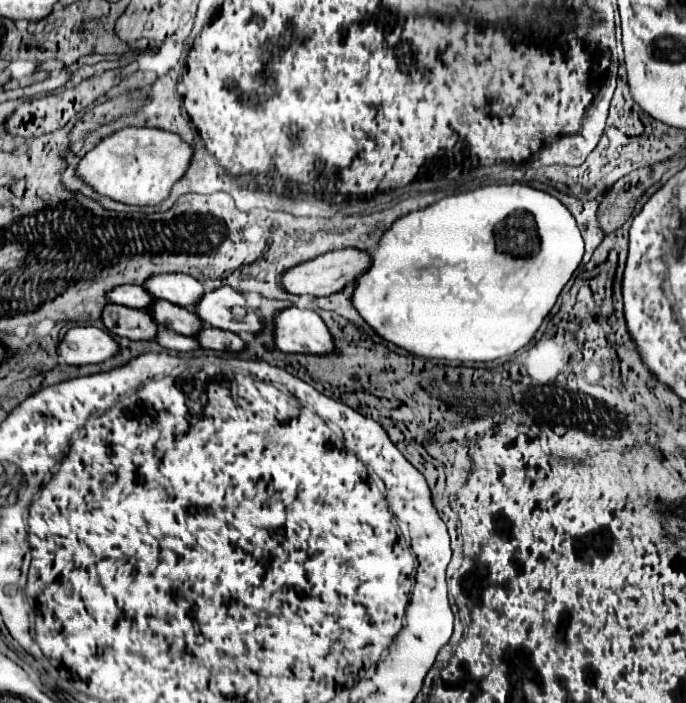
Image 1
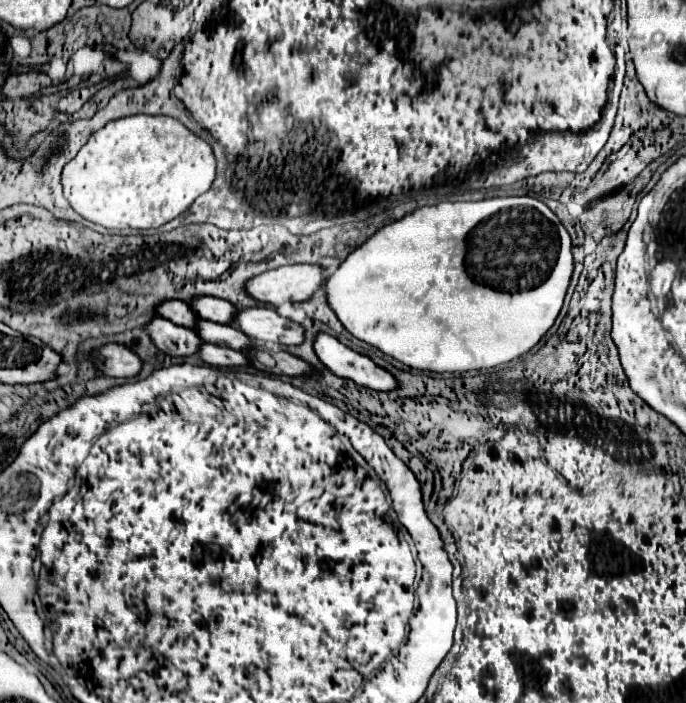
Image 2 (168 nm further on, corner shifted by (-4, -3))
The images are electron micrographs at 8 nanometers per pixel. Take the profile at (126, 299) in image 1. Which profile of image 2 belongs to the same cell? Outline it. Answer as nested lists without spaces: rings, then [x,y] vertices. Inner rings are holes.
[[[164,300],[162,304],[156,304],[156,314],[186,328],[192,328],[194,320],[198,318],[194,312],[190,312],[190,306],[182,300]]]

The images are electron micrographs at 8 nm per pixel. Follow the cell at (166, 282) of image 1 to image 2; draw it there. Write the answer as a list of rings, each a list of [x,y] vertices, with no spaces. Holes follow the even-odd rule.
[[[194,296],[194,300],[190,300],[188,306],[194,312],[198,312],[200,318],[220,324],[230,324],[230,316],[234,316],[234,306],[216,296]]]

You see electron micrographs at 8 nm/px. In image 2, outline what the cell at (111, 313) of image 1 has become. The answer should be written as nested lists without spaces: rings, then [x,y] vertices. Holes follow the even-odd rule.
[[[152,318],[142,326],[142,330],[150,336],[152,344],[170,356],[192,356],[196,354],[202,340],[190,330],[172,324],[166,318]]]

